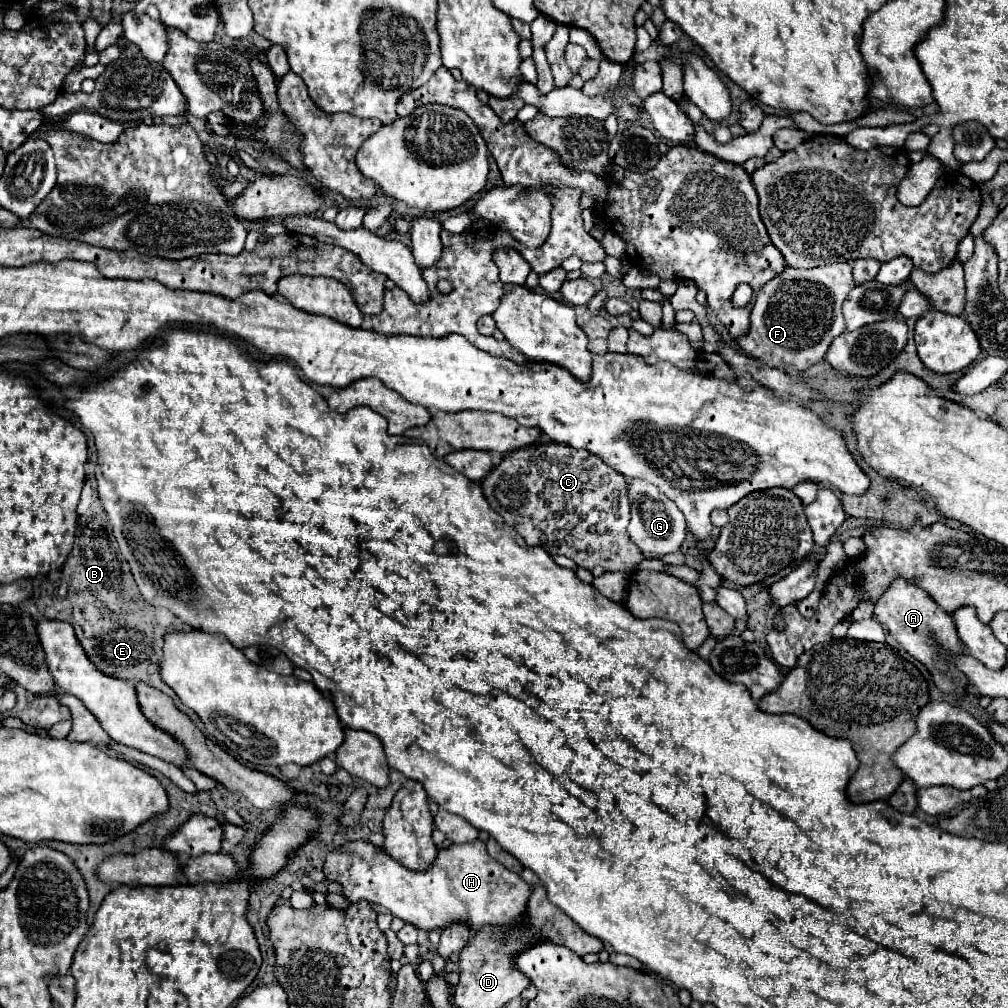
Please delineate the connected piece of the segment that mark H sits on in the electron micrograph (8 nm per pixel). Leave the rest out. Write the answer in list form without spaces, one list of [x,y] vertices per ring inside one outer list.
[[[357,840],[357,842],[343,844],[339,850],[329,852],[325,858],[323,872],[329,880],[337,880],[343,886],[343,894],[347,896],[349,902],[367,900],[371,904],[379,904],[379,906],[387,908],[393,916],[397,916],[409,924],[415,924],[423,932],[431,932],[431,930],[443,932],[451,924],[465,924],[473,930],[479,930],[485,926],[517,928],[525,922],[527,902],[533,892],[533,886],[527,884],[519,874],[507,870],[503,864],[493,860],[487,854],[487,848],[481,840],[441,848],[435,862],[427,870],[409,870],[395,858],[387,856],[387,852],[373,846],[371,842]]]

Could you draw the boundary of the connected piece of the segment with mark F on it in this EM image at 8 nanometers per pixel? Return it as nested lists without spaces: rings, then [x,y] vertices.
[[[839,262],[839,264],[827,264],[827,266],[819,266],[813,270],[797,270],[797,268],[785,268],[785,272],[781,276],[775,276],[771,282],[767,282],[757,298],[755,298],[755,306],[751,310],[751,330],[747,336],[737,338],[737,344],[749,354],[755,356],[759,360],[763,360],[767,366],[773,368],[783,368],[785,364],[789,366],[789,370],[797,370],[797,372],[805,372],[809,366],[813,366],[815,362],[823,360],[823,356],[827,354],[831,342],[845,330],[845,322],[843,322],[843,312],[841,312],[841,304],[847,298],[847,294],[853,290],[855,282],[853,282],[853,274],[851,274],[851,264],[849,262]]]

